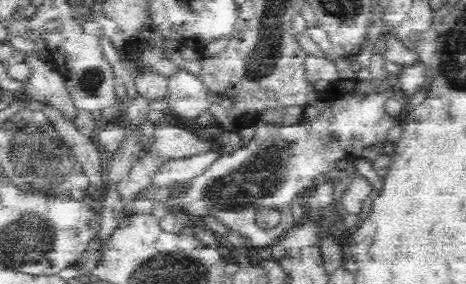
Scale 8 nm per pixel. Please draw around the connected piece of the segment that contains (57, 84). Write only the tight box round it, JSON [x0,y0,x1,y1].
[25,58,76,122]

